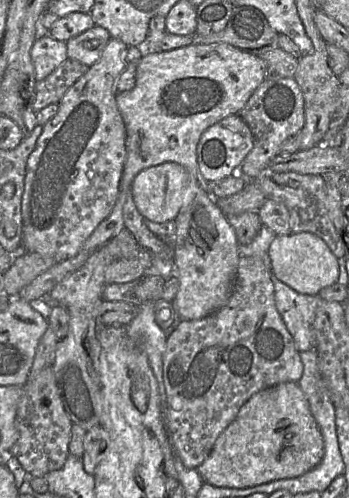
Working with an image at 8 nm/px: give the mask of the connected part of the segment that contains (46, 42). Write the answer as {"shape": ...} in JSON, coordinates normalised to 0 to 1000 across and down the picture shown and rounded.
{"shape":[[[138,60],[138,68],[115,78],[100,78],[95,92],[89,96],[89,118],[95,124],[95,133],[100,139],[100,157],[103,163],[115,163],[123,161],[126,157],[132,157],[140,149],[146,149],[175,127],[181,127],[189,118],[195,118],[192,114],[192,100],[189,100],[189,84],[183,82],[169,82],[160,80],[158,76],[146,74],[140,70],[143,60]]]}

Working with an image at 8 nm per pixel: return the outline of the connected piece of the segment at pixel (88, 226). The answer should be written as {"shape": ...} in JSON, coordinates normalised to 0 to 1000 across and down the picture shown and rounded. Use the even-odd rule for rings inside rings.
{"shape":[[[315,74],[315,80],[304,88],[304,94],[292,102],[284,118],[192,181],[166,207],[166,225],[160,231],[120,253],[120,267],[112,273],[103,293],[95,305],[86,309],[74,329],[74,353],[69,361],[72,371],[60,404],[63,508],[109,508],[129,514],[146,514],[163,528],[201,520],[232,504],[238,490],[252,476],[318,428],[341,392],[344,361],[361,321],[361,263],[332,209],[332,169],[341,151],[355,137],[355,118],[364,94],[367,92],[350,82]]]}

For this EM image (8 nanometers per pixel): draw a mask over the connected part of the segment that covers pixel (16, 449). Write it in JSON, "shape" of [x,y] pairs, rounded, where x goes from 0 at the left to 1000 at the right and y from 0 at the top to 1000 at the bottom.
{"shape":[[[149,735],[123,741],[100,759],[80,761],[57,801],[46,851],[54,878],[26,910],[52,922],[66,942],[95,958],[175,942],[198,910],[209,849],[183,823]]]}

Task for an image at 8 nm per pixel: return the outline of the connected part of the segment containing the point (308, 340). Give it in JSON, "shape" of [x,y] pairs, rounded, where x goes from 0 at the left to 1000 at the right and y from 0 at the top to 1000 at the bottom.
{"shape":[[[782,554],[794,624],[857,707],[905,701],[900,645],[923,598],[851,586]]]}

